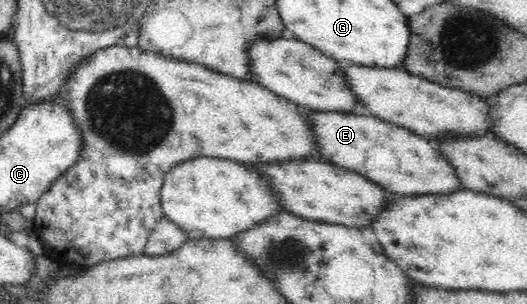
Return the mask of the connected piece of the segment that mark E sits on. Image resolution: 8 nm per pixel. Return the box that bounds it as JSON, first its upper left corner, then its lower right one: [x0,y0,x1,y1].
[306,109,463,197]

